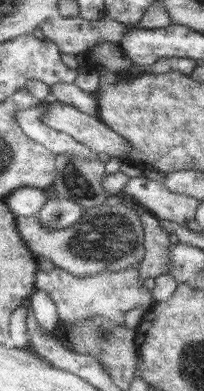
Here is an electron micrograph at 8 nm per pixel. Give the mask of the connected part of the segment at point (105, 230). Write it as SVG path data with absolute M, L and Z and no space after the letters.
M121 203L95 205L87 209L85 219L58 231L46 231L33 216L17 217L16 225L19 236L36 260L49 260L74 277L100 275L103 271L125 271L139 266L144 259L144 230L140 218Z

